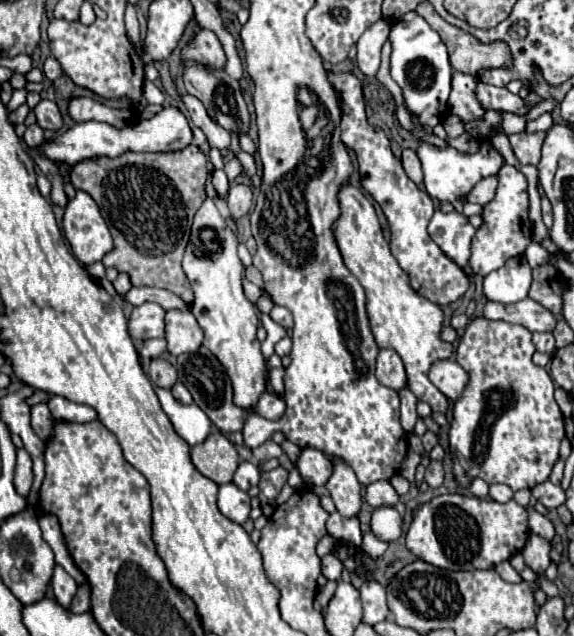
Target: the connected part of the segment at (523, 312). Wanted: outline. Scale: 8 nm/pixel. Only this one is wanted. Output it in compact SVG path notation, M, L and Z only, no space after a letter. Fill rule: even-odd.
M529 297L517 303L509 303L509 305L489 301L485 305L485 317L495 319L495 321L523 325L531 333L533 331L553 331L553 323L555 323L553 315L549 315L545 307L541 307L539 303L533 303L533 299Z

